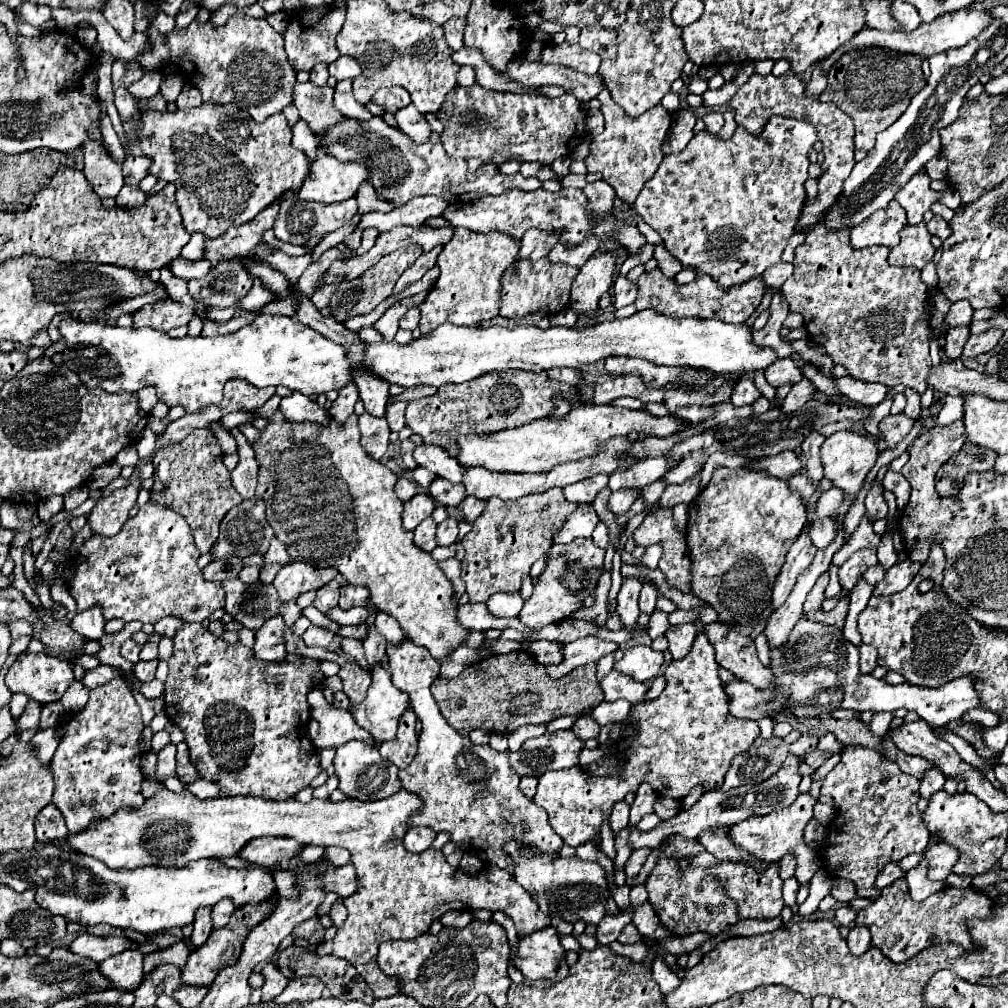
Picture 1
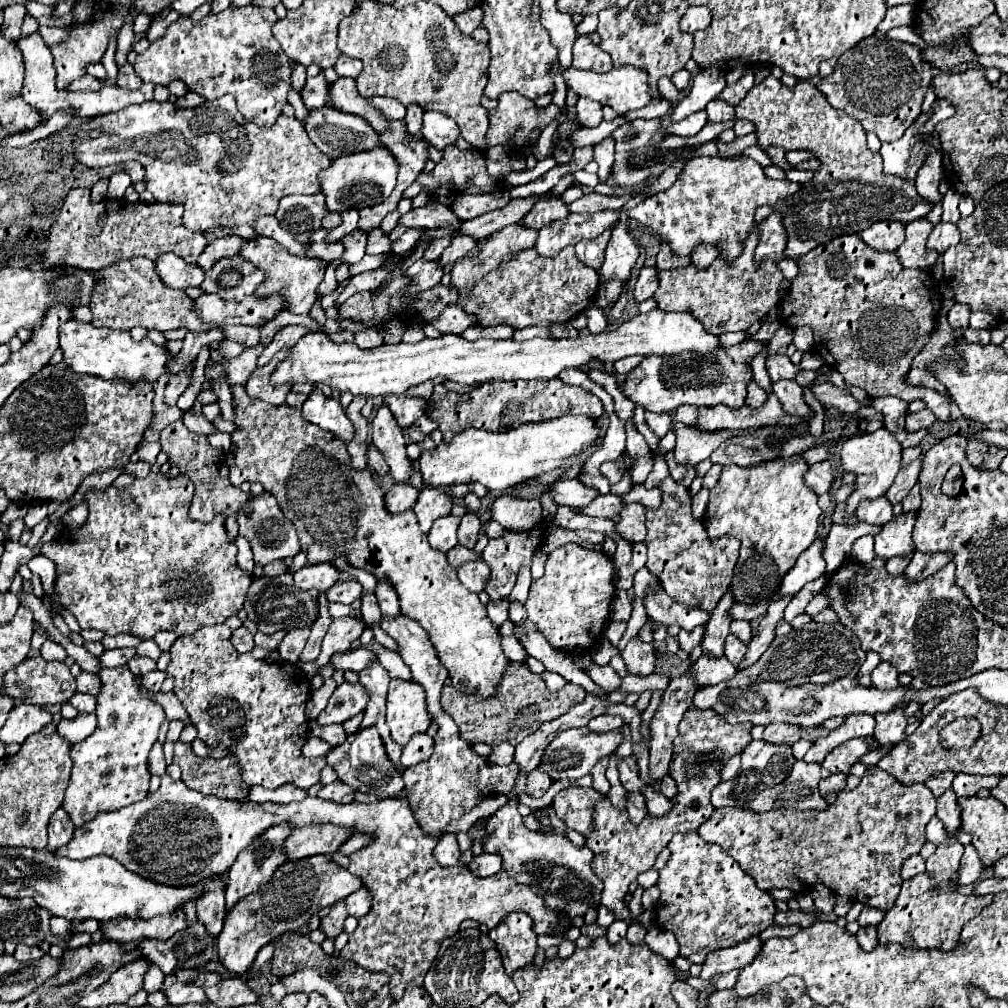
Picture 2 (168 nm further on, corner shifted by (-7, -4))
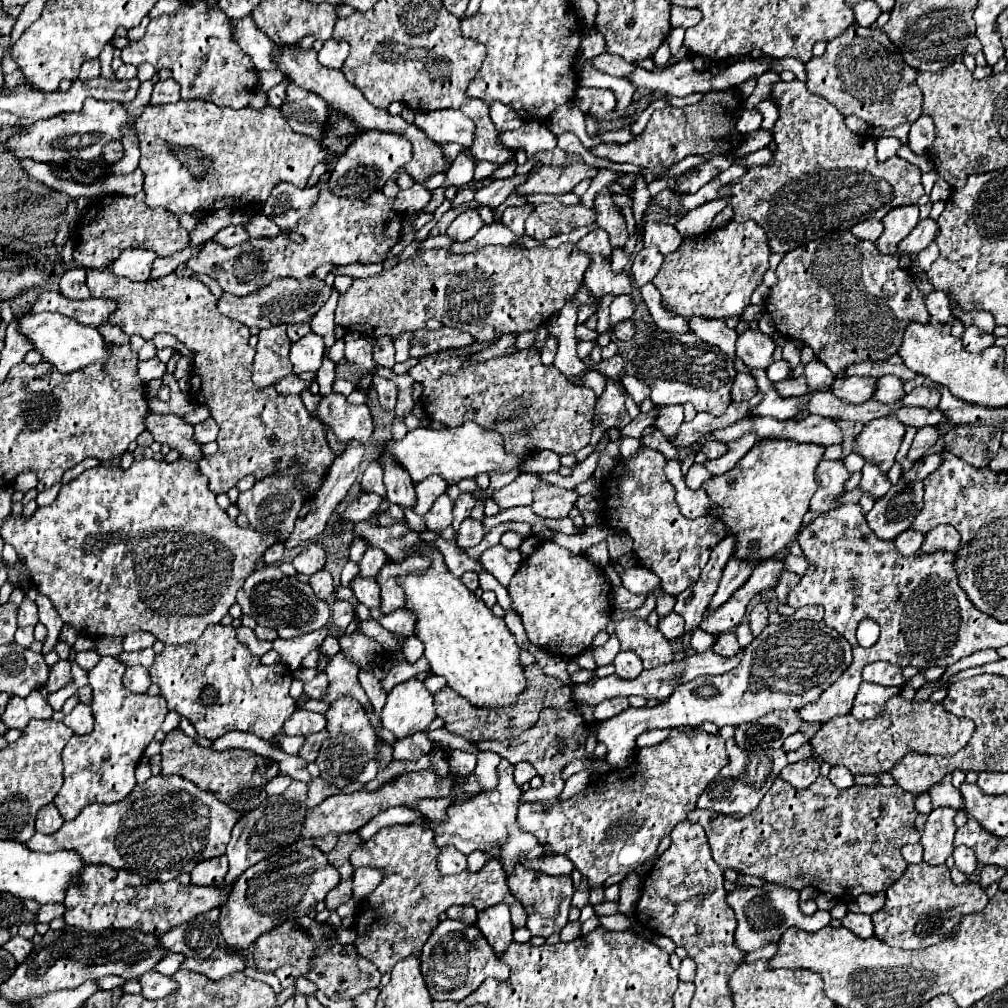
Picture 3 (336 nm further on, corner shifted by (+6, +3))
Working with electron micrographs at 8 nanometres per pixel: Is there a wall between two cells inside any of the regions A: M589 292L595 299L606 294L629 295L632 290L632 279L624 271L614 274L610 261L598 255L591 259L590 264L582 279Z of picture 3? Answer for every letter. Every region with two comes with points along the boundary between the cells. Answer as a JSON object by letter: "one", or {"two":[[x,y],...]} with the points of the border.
{"A":"one"}

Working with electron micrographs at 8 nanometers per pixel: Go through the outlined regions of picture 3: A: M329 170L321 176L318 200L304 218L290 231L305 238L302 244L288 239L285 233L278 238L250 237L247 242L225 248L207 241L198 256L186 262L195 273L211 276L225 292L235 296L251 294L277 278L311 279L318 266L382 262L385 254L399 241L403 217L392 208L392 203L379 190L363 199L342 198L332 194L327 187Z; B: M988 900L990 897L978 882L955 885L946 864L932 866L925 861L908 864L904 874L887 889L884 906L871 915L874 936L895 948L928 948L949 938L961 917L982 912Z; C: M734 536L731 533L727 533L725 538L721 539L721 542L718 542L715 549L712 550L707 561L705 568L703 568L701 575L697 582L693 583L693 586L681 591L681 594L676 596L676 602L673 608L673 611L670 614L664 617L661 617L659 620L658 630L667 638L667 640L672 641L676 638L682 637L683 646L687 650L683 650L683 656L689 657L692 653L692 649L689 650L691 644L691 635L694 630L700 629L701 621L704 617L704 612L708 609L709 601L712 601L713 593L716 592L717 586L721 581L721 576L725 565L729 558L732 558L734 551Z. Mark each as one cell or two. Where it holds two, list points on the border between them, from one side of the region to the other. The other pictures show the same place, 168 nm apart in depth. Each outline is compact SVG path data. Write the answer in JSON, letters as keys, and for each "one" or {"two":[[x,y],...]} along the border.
{"A":"one","B":"one","C":{"two":[[672,612],[675,611],[683,619],[682,636]]}}

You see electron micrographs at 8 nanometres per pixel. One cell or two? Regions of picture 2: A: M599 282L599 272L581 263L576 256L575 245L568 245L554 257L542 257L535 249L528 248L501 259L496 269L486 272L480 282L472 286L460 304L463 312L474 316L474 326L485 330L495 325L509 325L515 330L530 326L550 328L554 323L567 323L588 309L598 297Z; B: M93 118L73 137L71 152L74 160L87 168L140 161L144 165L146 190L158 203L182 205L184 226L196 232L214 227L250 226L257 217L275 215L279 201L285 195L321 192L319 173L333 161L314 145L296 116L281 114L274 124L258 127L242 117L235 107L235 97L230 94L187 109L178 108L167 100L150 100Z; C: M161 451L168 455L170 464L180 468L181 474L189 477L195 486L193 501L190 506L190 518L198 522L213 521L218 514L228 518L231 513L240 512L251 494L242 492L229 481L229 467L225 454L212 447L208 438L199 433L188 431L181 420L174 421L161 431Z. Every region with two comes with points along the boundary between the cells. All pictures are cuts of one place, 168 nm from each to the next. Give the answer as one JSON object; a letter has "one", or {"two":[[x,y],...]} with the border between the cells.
{"A":"one","B":"one","C":"one"}

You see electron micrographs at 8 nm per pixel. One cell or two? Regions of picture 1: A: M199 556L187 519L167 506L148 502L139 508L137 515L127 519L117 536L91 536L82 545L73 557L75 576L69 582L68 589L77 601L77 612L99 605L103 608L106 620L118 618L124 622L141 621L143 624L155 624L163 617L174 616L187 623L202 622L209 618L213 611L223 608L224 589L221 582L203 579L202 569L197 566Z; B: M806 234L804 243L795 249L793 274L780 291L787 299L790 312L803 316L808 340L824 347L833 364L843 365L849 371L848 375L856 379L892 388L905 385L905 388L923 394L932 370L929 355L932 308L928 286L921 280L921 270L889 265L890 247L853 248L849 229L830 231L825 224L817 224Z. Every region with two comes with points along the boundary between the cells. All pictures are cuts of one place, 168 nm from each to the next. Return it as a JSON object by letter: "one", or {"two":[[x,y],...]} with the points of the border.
{"A":"one","B":"one"}

